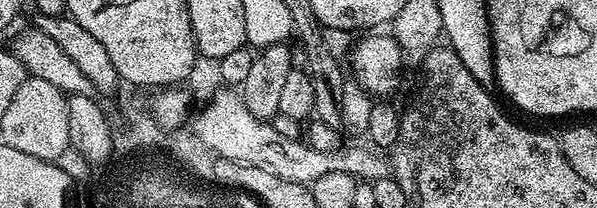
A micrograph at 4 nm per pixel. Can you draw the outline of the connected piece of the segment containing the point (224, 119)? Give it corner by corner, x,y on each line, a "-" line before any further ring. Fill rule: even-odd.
221,87
213,96
217,98
217,111
210,108
209,111
205,111
203,119
197,124
197,129
204,141
223,151
225,158
230,161
259,166
279,178
306,185
315,182
329,171
344,171
345,174
353,174
363,181
374,181
390,174
390,162
368,146
365,148
345,145
329,152
317,151
298,138
281,135
270,122
255,117
236,90

